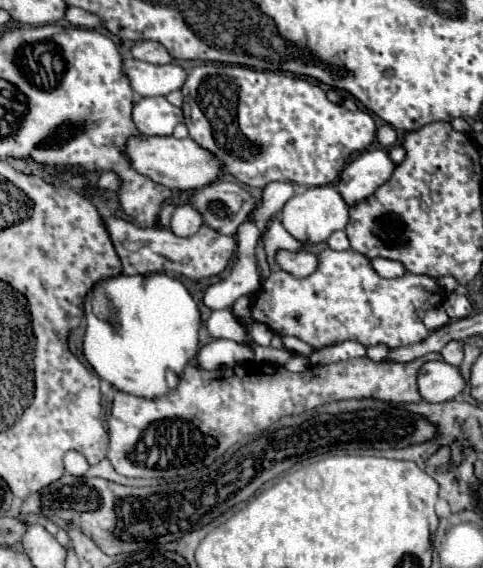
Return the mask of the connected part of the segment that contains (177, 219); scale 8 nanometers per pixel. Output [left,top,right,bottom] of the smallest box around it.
[171,204,203,238]

